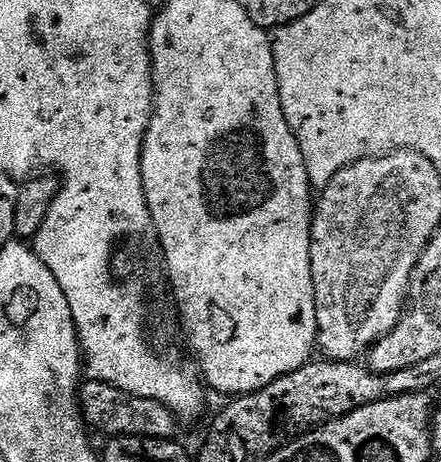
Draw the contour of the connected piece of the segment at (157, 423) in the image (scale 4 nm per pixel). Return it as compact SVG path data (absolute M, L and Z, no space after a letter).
M95 377L86 378L80 384L79 410L84 422L94 432L96 432L95 430L102 431L105 437L134 435L158 441L173 441L178 438L177 423L179 424L179 419L170 407L154 399L127 393L114 383L104 383Z

